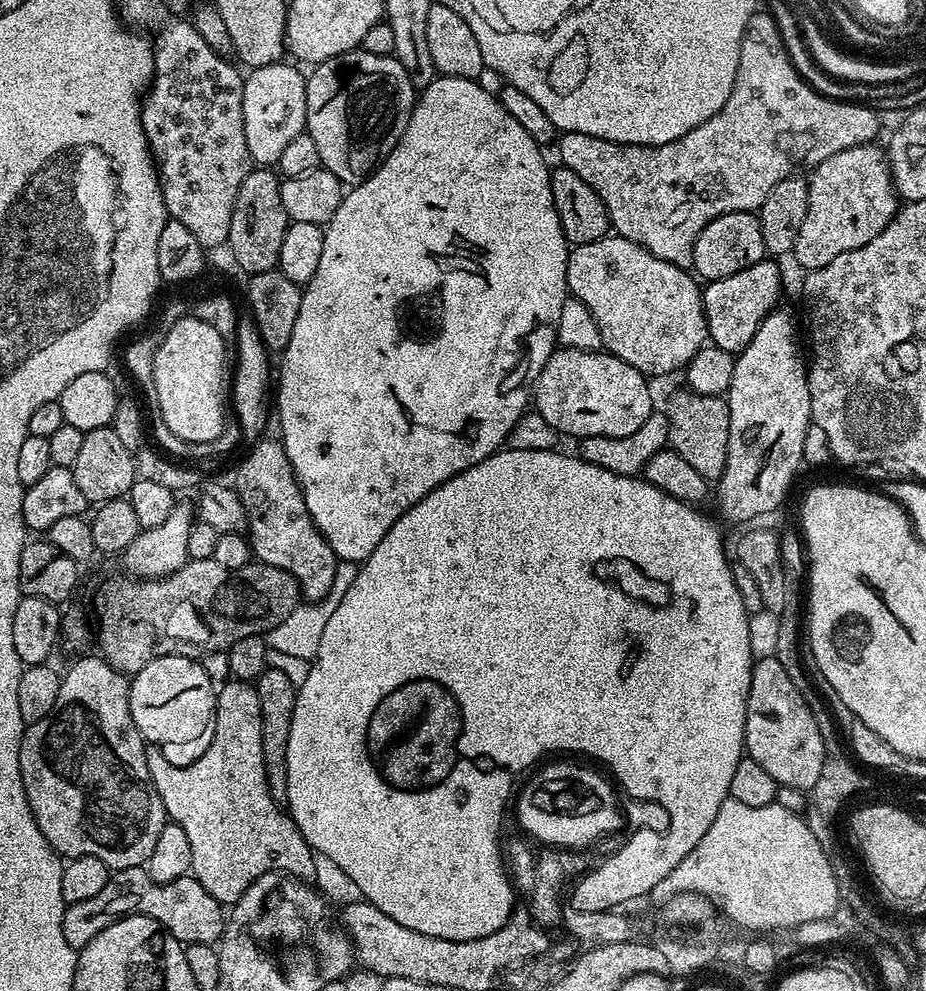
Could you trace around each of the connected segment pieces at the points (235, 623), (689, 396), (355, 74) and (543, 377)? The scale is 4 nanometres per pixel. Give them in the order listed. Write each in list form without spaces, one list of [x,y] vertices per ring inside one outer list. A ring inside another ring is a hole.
[[[189,560],[178,570],[174,570],[168,576],[158,576],[155,578],[133,578],[131,575],[112,576],[109,580],[104,580],[100,584],[100,589],[96,592],[96,628],[94,624],[94,644],[98,647],[99,655],[110,666],[114,666],[118,671],[125,674],[135,674],[142,670],[142,666],[146,666],[148,661],[156,660],[159,656],[191,656],[193,658],[201,658],[212,651],[227,650],[230,646],[234,646],[234,642],[238,642],[238,638],[246,638],[247,636],[264,636],[274,626],[278,626],[286,618],[286,614],[290,614],[290,610],[294,610],[296,605],[301,603],[302,597],[300,588],[296,584],[296,580],[290,574],[286,574],[286,570],[278,570],[269,564],[253,562],[242,566],[238,570],[226,570],[226,566],[218,566],[218,562],[211,560]]]
[[[691,390],[683,391],[674,393],[668,400],[668,408],[666,407],[668,444],[678,454],[682,454],[682,458],[686,458],[686,462],[690,462],[690,466],[694,466],[694,470],[698,470],[698,474],[702,474],[705,480],[709,482],[719,481],[726,466],[726,450],[730,442],[730,410],[727,399],[724,396],[698,394]]]
[[[353,50],[315,65],[306,79],[306,131],[310,138],[314,138],[321,165],[345,186],[362,183],[388,157],[390,150],[398,146],[398,138],[402,138],[406,122],[410,122],[418,90],[406,74],[406,66],[402,66],[395,55],[366,54],[362,50]]]
[[[560,346],[536,379],[534,408],[558,434],[622,438],[634,434],[654,411],[647,383],[644,373],[607,350],[587,352]]]

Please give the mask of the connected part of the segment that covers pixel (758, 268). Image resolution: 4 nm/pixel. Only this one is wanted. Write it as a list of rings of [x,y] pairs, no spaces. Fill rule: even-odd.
[[[765,258],[730,278],[718,278],[703,285],[704,317],[708,327],[708,340],[715,347],[733,354],[743,352],[744,348],[758,334],[758,326],[771,312],[777,311],[780,300],[780,268],[775,259]]]

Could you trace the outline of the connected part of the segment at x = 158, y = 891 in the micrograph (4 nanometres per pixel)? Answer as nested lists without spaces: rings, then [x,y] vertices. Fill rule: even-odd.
[[[143,867],[122,868],[109,875],[106,886],[102,886],[94,898],[65,907],[62,934],[66,934],[66,942],[70,942],[72,948],[79,950],[90,942],[90,938],[94,938],[94,934],[102,934],[102,930],[106,930],[106,926],[115,920],[133,914],[154,918],[185,946],[215,945],[224,935],[226,923],[225,909],[198,883],[195,876],[189,874],[169,884],[159,884],[148,877]]]

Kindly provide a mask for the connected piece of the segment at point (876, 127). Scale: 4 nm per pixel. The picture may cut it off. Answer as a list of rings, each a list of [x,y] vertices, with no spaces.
[[[756,15],[756,20],[747,24],[747,30],[744,60],[740,60],[740,80],[736,80],[736,92],[732,92],[728,108],[718,110],[714,118],[682,134],[682,138],[653,148],[643,148],[641,144],[612,144],[609,140],[577,132],[563,133],[558,140],[559,163],[574,170],[582,182],[594,186],[594,194],[602,198],[608,211],[611,231],[685,270],[692,268],[698,234],[702,234],[714,218],[735,212],[756,212],[778,182],[804,170],[800,168],[817,168],[830,154],[873,143],[880,132],[879,115],[868,116],[868,112],[860,112],[860,108],[828,104],[828,100],[812,96],[812,92],[796,80],[796,72],[792,72],[788,60],[784,60],[784,48],[780,48],[780,36],[776,36],[772,20]]]

